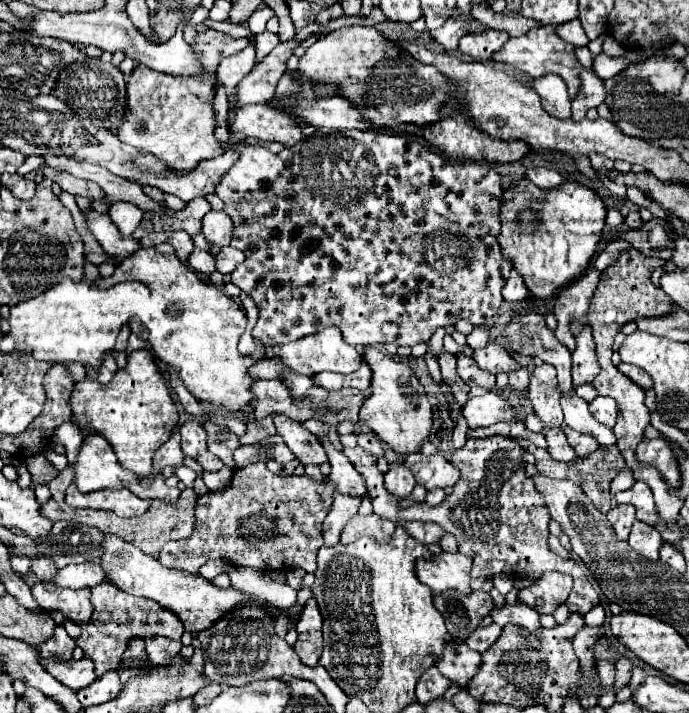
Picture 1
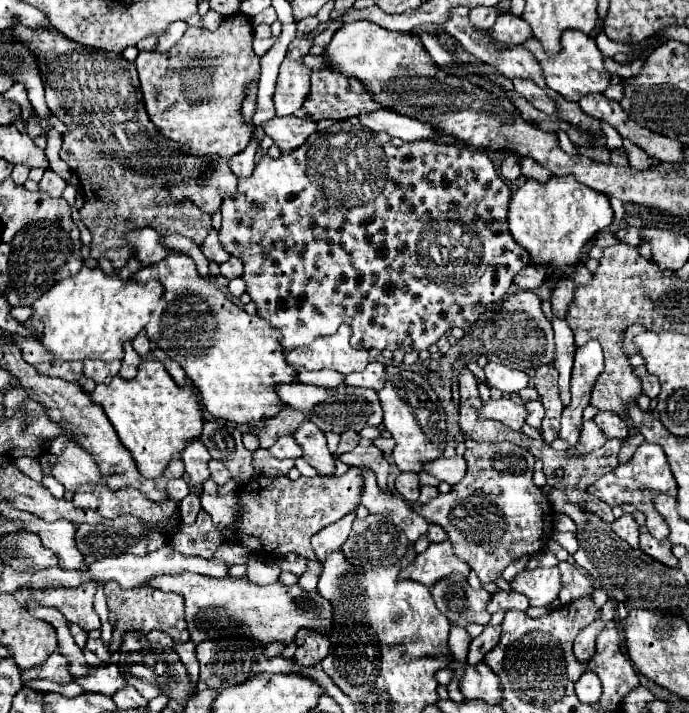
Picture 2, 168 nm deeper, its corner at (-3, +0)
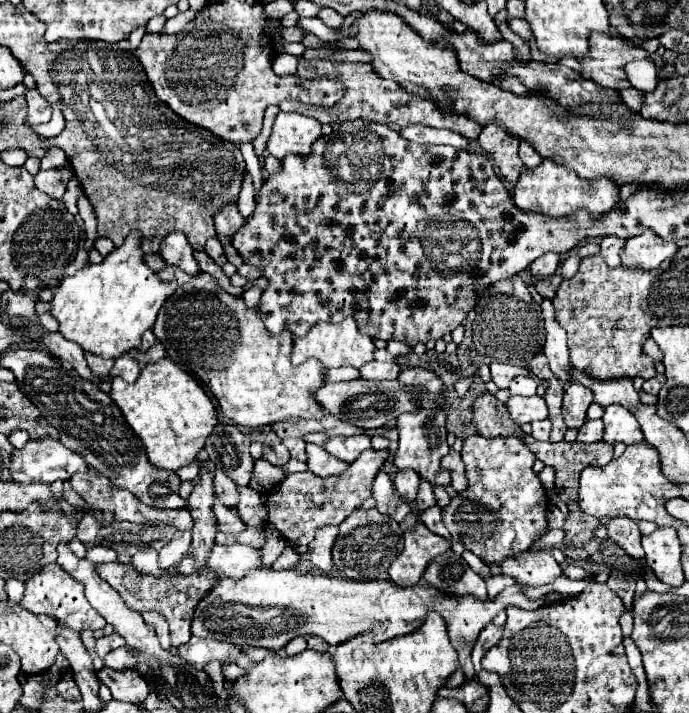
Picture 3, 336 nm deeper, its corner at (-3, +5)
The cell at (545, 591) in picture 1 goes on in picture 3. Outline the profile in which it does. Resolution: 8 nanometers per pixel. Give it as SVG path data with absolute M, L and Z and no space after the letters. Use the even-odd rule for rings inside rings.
M522 551L520 555L508 557L500 565L500 569L504 575L514 577L524 587L550 585L562 575L560 565L546 551L536 551L536 553Z

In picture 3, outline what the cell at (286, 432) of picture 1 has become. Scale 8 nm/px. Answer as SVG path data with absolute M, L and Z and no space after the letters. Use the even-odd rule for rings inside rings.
M306 443L306 453L308 453L308 469L312 473L316 473L318 477L330 477L330 475L340 475L342 471L348 469L348 463L332 457L326 449L314 445L314 443Z

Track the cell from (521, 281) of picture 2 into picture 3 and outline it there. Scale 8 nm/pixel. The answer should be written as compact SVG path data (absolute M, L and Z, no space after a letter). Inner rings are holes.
M546 253L546 255L542 255L540 259L536 259L536 261L530 265L528 273L530 273L532 279L544 279L544 277L548 277L548 275L552 275L552 273L556 271L558 263L560 263L560 255L556 255L556 253Z

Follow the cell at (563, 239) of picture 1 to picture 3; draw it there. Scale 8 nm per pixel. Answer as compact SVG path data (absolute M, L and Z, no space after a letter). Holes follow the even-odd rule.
M544 159L536 169L524 169L518 183L516 183L516 207L528 213L540 213L552 219L574 215L576 211L584 209L594 219L600 219L618 203L618 187L610 179L596 179L584 181L574 171L566 169L564 165L556 165L554 161Z

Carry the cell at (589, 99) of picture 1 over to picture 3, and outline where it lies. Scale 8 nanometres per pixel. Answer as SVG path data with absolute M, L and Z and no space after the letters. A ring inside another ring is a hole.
M628 87L628 89L622 89L622 91L618 91L620 93L620 97L622 97L622 101L630 107L630 109L634 109L634 111L638 111L640 107L642 107L642 91L638 91L638 89L634 89L634 87Z

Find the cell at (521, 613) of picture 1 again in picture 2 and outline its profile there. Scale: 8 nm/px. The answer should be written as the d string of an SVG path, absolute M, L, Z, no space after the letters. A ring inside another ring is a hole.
M496 590L496 592L492 594L490 602L488 602L488 612L494 614L494 612L498 612L498 610L514 610L514 608L526 612L528 606L530 606L530 604L528 604L528 598L526 598L524 594L514 592L514 590L510 590L510 592L506 592L506 590Z

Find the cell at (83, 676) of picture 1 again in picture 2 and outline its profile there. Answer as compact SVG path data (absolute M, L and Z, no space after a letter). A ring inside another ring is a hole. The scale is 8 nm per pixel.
M110 664L110 666L92 666L92 672L88 676L84 676L84 680L80 680L78 684L84 690L114 696L118 690L122 690L126 686L126 680L122 678L118 666Z

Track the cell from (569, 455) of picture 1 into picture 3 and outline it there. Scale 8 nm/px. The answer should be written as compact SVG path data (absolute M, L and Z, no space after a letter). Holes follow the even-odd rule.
M572 381L570 387L564 393L564 405L562 405L562 415L568 427L580 429L586 421L586 409L590 407L594 395L588 391L584 385Z

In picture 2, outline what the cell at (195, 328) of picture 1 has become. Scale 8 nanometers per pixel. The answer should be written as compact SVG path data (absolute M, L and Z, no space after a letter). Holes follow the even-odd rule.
M174 252L160 264L152 264L152 266L138 270L134 276L134 280L138 280L138 282L152 280L152 278L160 280L164 284L164 288L166 288L164 300L168 304L164 304L156 312L152 312L152 320L146 326L146 336L152 342L160 344L160 348L164 352L176 354L176 362L184 368L188 380L200 390L200 398L202 398L206 410L214 418L230 420L236 424L252 424L262 418L274 418L286 406L278 398L276 386L296 382L296 376L298 376L296 368L290 366L284 358L284 346L280 344L280 330L272 328L268 324L268 320L262 320L260 316L250 316L240 306L230 302L228 296L222 290L218 290L218 286L212 280L202 278L198 274L194 260L188 258L186 254ZM162 312L164 312L164 340L162 340L162 328L160 328Z

